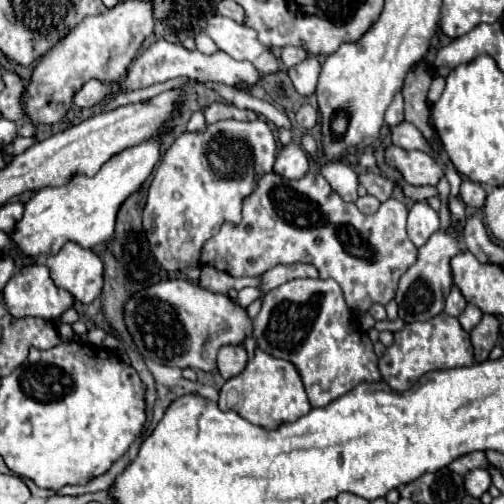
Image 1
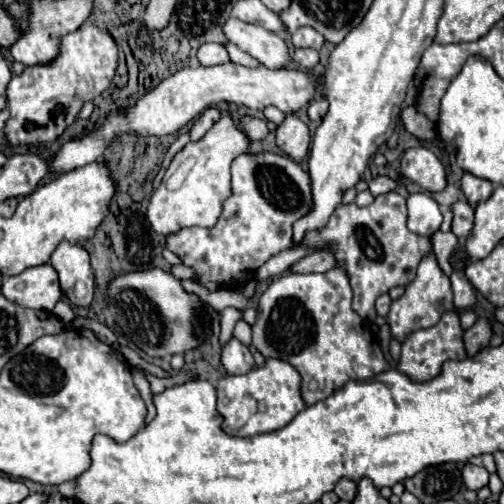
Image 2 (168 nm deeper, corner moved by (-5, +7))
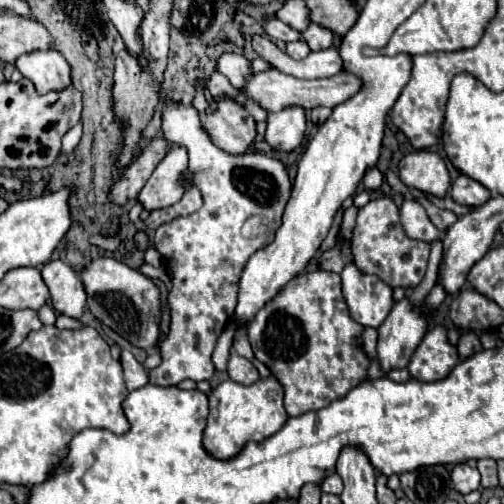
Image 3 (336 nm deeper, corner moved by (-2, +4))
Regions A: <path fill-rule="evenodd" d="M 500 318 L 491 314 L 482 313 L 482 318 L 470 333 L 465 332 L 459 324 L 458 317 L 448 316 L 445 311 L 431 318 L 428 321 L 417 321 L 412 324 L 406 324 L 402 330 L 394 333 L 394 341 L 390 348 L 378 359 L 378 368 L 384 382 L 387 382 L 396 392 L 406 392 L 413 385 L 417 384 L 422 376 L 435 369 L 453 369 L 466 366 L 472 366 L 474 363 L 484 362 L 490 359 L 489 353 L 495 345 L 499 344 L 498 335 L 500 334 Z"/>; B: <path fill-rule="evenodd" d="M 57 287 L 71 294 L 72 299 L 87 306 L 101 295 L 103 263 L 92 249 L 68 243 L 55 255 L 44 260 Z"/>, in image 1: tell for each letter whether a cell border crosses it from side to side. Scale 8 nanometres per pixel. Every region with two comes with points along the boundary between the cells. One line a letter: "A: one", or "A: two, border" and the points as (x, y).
A: two, border (470, 333), (469, 338), (474, 362)
B: one

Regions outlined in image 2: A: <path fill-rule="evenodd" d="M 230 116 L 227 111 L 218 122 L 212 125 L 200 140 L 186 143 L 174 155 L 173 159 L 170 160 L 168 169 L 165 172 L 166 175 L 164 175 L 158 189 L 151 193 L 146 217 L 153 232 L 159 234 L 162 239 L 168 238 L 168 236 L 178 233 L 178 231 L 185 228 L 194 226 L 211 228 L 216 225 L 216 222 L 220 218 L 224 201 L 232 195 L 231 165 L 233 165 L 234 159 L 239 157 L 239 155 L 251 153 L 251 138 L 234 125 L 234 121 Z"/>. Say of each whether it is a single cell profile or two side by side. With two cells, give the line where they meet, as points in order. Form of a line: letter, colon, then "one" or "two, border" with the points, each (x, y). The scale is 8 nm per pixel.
A: one

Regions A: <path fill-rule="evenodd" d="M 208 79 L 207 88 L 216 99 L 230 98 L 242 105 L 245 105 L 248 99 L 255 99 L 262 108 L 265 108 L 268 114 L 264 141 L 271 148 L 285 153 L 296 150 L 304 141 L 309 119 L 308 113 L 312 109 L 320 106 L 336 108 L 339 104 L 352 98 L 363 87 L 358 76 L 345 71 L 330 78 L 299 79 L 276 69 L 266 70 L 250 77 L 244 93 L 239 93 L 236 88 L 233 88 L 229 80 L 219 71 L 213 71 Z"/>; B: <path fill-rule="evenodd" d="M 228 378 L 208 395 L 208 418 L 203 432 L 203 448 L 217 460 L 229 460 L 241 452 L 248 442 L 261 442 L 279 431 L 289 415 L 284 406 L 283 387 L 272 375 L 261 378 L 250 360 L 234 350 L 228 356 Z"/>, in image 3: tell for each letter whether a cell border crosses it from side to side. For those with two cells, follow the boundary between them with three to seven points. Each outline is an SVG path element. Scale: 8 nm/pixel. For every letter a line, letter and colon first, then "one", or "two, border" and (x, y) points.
A: two, border (268, 112), (296, 105), (302, 107), (307, 113)
B: two, border (261, 378), (250, 384), (243, 384), (229, 379)

